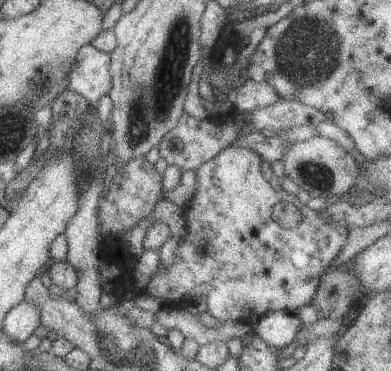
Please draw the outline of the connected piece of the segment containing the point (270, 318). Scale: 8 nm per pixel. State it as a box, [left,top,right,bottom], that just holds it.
[253,310,301,349]

